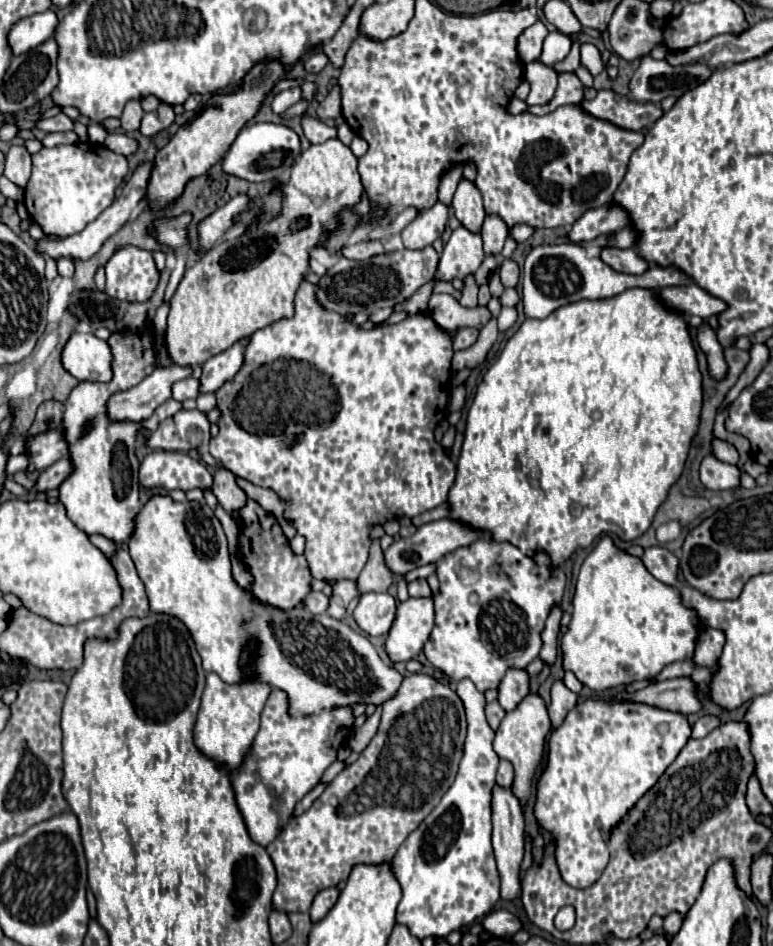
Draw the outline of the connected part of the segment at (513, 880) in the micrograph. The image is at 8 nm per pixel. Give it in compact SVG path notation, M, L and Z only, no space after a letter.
M493 788L493 852L501 878L501 898L517 900L521 896L521 862L523 862L523 812L511 788Z

